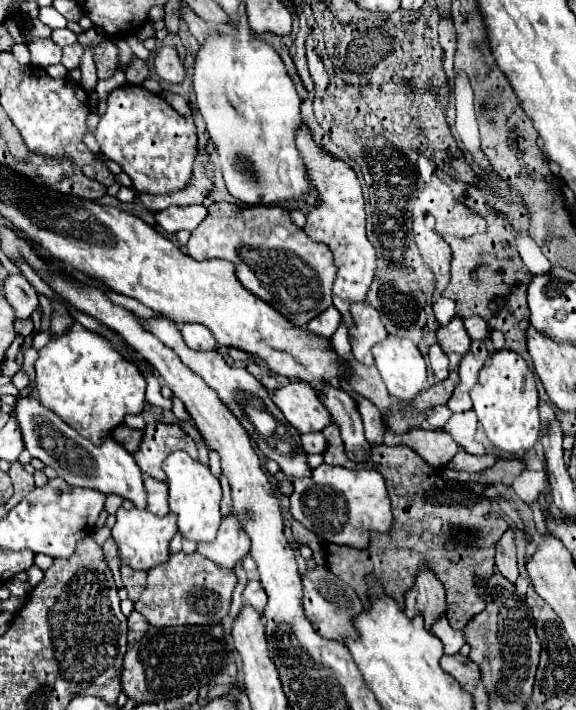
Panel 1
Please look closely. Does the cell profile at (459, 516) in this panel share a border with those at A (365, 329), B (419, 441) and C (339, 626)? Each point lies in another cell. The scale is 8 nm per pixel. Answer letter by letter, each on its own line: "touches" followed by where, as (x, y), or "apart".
A: apart
B: touches (416, 452)
C: touches (345, 583)

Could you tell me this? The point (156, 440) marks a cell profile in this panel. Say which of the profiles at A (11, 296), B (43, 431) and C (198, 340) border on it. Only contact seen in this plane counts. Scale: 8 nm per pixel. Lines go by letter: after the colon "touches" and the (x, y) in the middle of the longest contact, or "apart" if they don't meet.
A: apart
B: touches (137, 464)
C: apart

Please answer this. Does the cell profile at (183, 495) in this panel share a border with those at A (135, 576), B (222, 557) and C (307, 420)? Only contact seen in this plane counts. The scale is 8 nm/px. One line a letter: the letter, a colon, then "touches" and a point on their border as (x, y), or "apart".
A: apart
B: touches (216, 534)
C: apart

